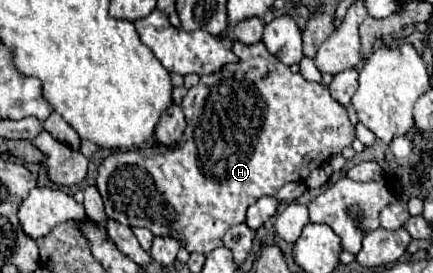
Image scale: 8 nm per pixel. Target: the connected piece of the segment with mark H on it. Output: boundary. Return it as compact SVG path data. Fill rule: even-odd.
M235 41L233 47L235 47L235 55L239 55L241 61L223 67L223 71L219 71L215 75L201 77L199 83L195 87L191 87L187 91L187 95L183 97L181 107L183 107L183 113L185 113L185 119L187 119L187 127L185 127L183 137L177 143L173 143L169 147L155 143L155 145L147 145L147 147L129 149L129 151L115 151L115 153L111 153L109 157L103 159L103 163L99 165L97 189L99 189L101 197L103 197L105 213L107 213L109 219L119 221L121 225L127 223L129 227L145 227L153 235L159 235L159 237L165 237L165 235L175 237L181 243L181 247L185 247L189 253L197 251L197 253L207 255L215 247L221 247L223 245L223 235L227 233L229 227L245 221L247 207L253 205L259 197L263 197L263 195L275 195L289 181L303 181L313 169L321 167L331 155L341 153L343 147L349 147L353 143L353 139L355 139L355 127L351 125L351 121L347 117L347 109L331 97L331 93L327 91L327 87L303 79L301 73L293 73L287 65L283 65L277 57L273 57L261 41L255 43L255 45L251 45L251 47L243 47L239 41Z

